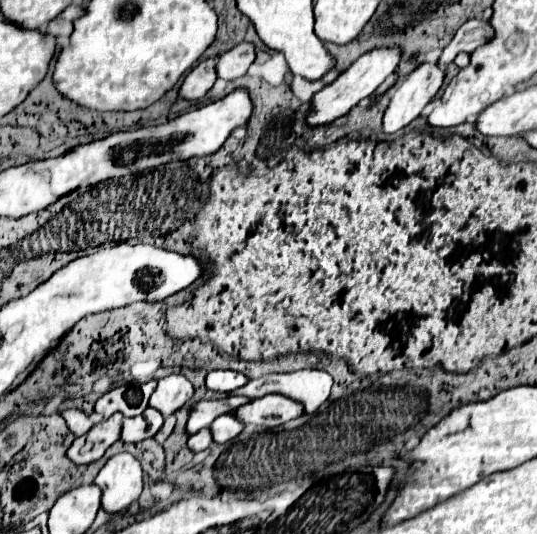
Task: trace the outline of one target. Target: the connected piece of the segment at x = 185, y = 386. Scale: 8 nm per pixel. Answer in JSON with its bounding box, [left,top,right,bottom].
[150,375,194,417]

